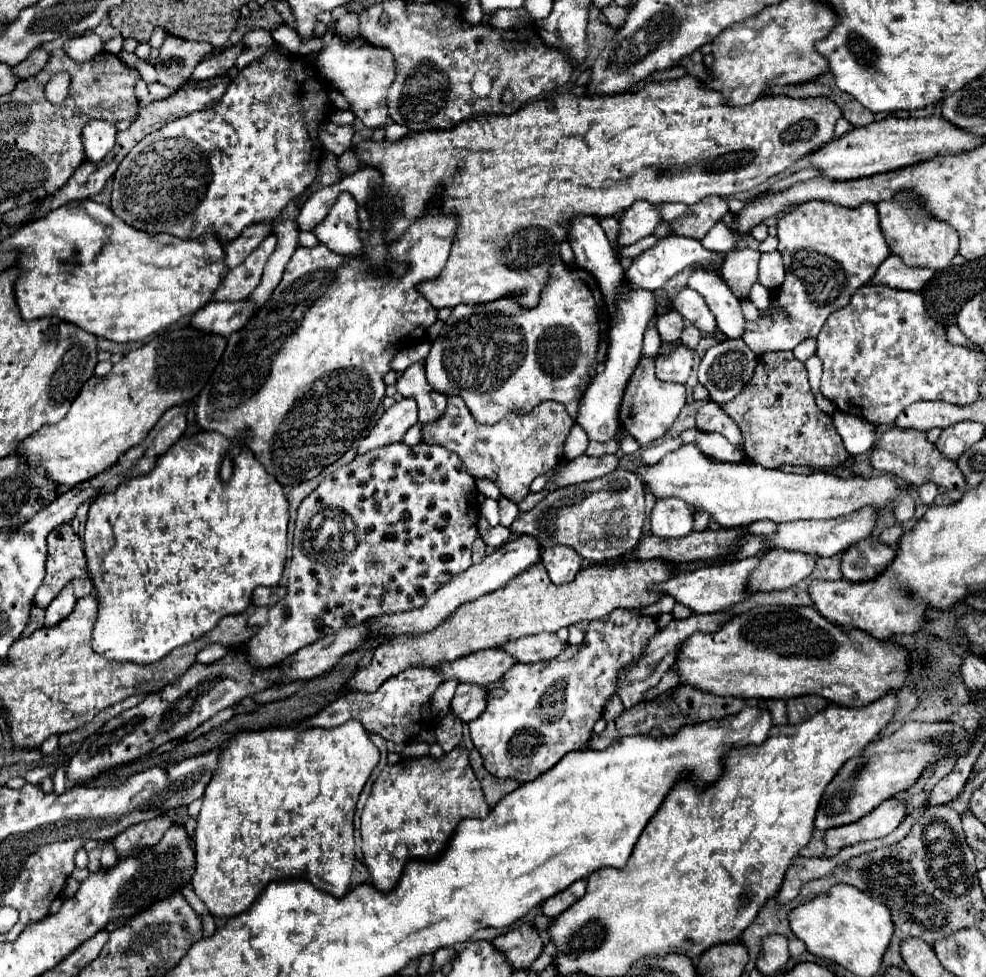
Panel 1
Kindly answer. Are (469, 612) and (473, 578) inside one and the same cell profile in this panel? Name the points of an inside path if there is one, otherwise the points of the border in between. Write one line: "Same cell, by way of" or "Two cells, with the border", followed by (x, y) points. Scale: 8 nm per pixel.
Two cells, with the border (443, 621), (452, 615), (460, 605), (468, 603), (468, 601), (475, 601), (486, 593), (500, 589)

